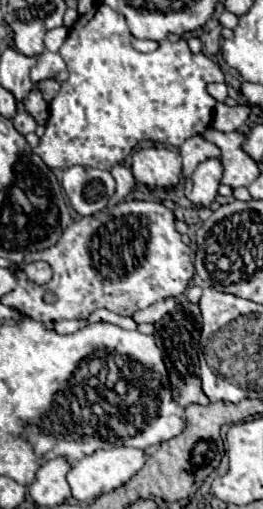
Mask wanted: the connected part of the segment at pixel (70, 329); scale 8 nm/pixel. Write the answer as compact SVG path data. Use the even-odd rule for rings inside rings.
M57 321L55 323L55 331L59 335L67 335L67 333L75 333L77 329L81 329L83 325L87 325L85 321Z

